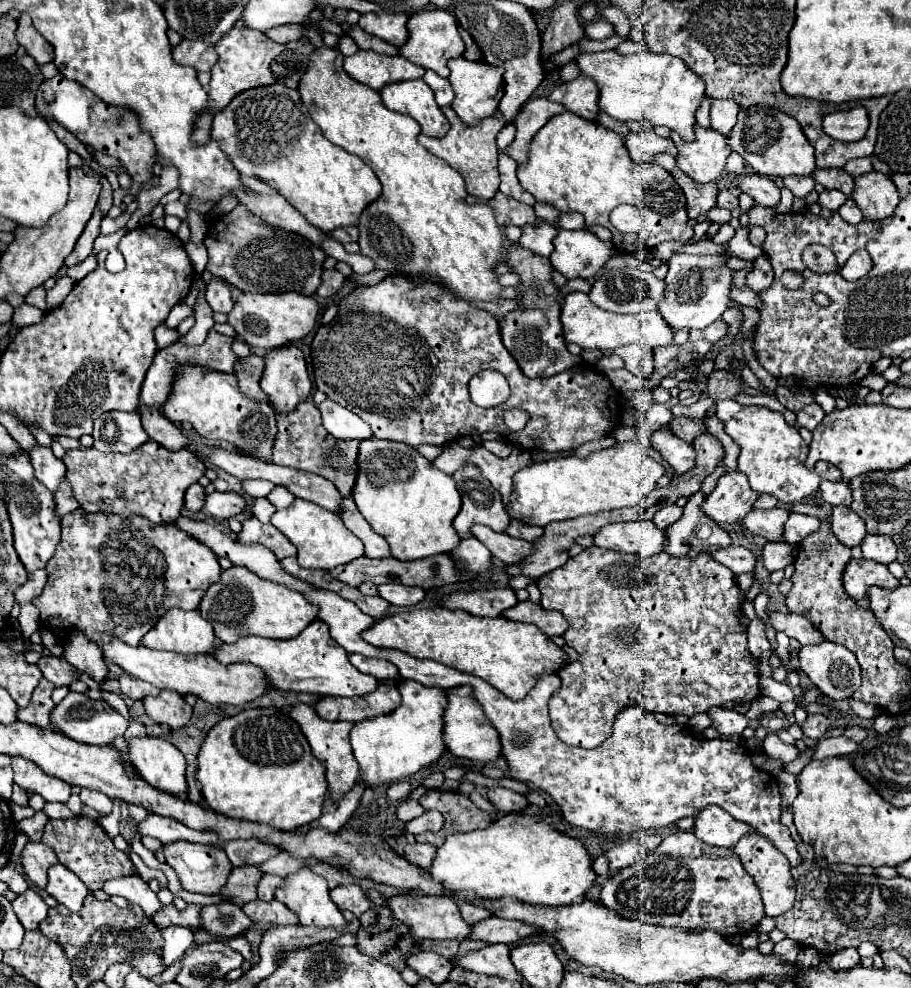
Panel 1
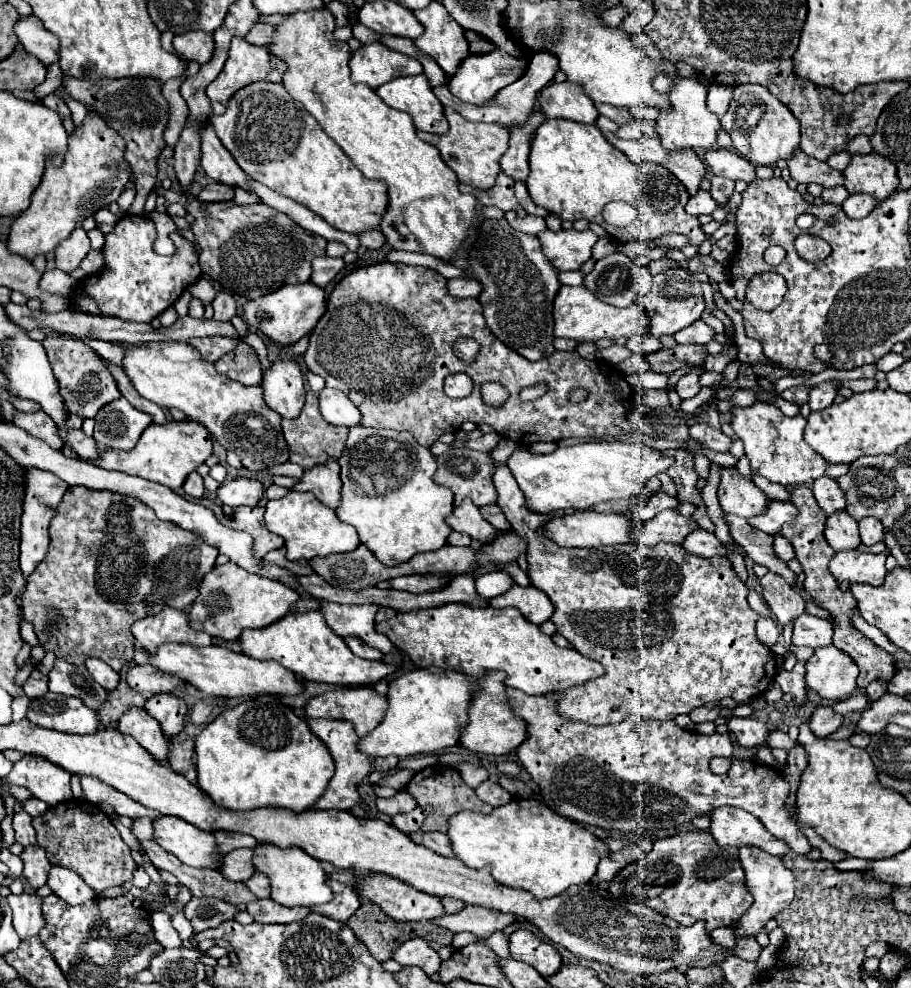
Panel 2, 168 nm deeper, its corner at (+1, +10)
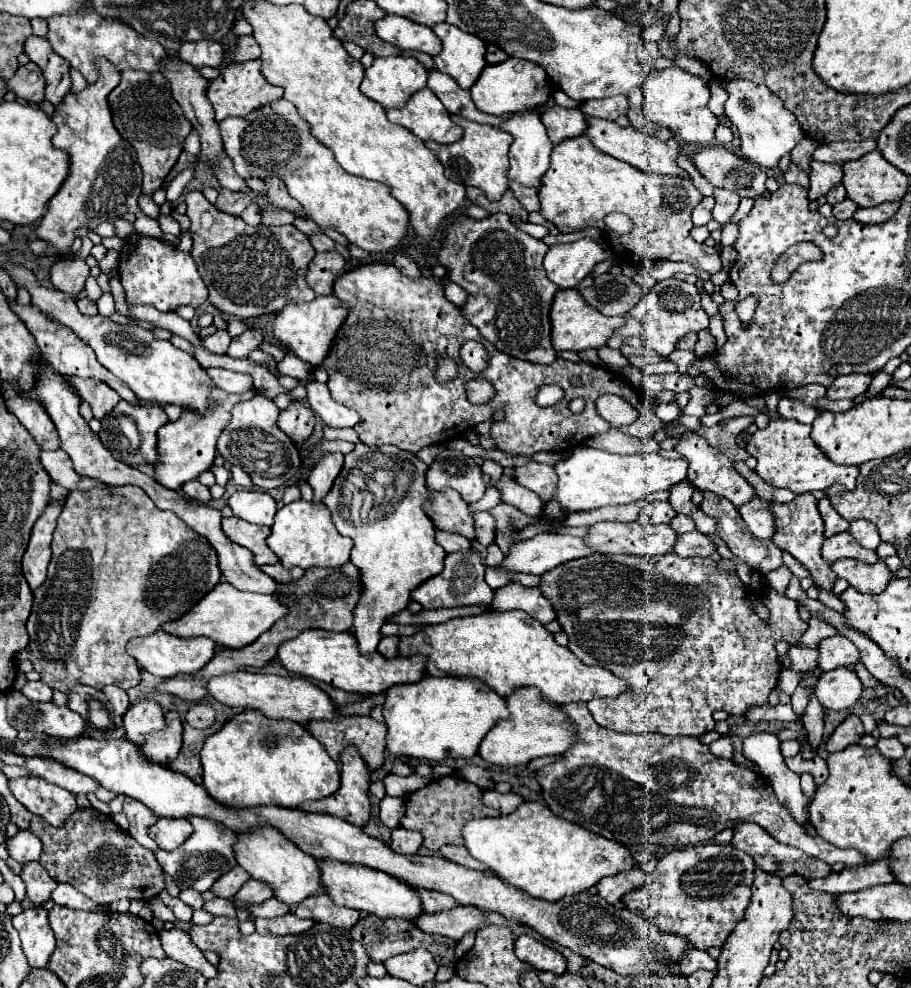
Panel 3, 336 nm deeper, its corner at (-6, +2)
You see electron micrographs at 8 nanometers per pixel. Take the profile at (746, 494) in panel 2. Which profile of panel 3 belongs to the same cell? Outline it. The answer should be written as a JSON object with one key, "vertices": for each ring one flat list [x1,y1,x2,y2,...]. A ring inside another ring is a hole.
{"vertices":[[686,431,684,435,680,435,678,445,674,447,686,461,688,461,688,481,692,485,696,485,700,491,712,491,718,493,722,497,726,497,728,501,734,503,734,507,744,505,744,501,750,501,756,491,754,487,734,469,732,461,728,457,724,457,720,451,716,451,714,447,708,445,708,441,704,441,704,437,700,437,696,431]]}

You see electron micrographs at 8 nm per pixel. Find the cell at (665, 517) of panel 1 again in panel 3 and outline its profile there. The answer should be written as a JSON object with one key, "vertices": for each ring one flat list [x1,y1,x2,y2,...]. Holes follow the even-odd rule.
{"vertices":[[654,501,654,503,648,503,648,505,640,511,638,521,640,521,642,525,658,525,658,523,668,523,674,515,676,515,676,513,672,513,668,501]]}

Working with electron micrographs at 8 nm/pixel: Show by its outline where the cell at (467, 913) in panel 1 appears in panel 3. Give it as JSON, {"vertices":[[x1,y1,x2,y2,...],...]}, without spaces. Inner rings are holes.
{"vertices":[[414,887,414,891,418,893,420,901,422,901,422,909,428,913,436,913,436,911,444,911,444,909,452,909,458,903,448,897,446,893,440,891,432,891,432,889,422,889,422,887]]}

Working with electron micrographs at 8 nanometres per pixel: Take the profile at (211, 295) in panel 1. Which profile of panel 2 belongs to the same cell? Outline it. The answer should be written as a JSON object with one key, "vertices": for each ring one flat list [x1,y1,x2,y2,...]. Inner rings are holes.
{"vertices":[[219,291,215,295,215,299,213,299,213,309,215,309,213,319,217,319,217,321,229,321,237,313,233,295,227,293,227,291]]}

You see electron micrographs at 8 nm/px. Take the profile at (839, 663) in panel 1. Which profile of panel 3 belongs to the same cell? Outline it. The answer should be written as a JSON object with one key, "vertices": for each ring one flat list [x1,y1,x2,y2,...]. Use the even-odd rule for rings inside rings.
{"vertices":[[832,669,824,673,814,687,814,695,820,705,834,711,848,709,850,705,854,705,860,699,860,693,862,683,856,673,852,673,852,669]]}

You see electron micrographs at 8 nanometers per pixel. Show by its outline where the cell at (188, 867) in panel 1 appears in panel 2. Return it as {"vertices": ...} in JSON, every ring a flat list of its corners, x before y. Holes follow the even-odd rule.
{"vertices":[[167,815,161,817,161,821,153,821,153,829,157,843,185,865,219,871,223,855,217,849,213,833,195,829,189,823]]}

